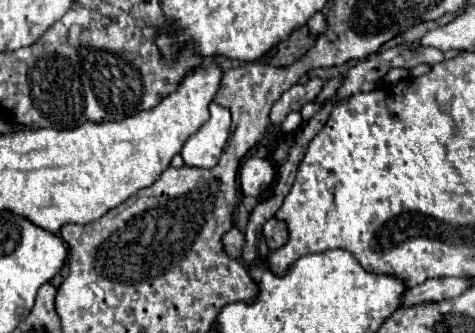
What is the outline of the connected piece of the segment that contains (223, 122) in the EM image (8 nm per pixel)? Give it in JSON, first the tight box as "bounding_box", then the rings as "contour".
{"bounding_box":[181,102,231,168],"contour":[[[217,102],[209,104],[211,118],[203,124],[181,148],[185,166],[195,168],[213,168],[221,156],[223,146],[227,144],[231,112]]]}

